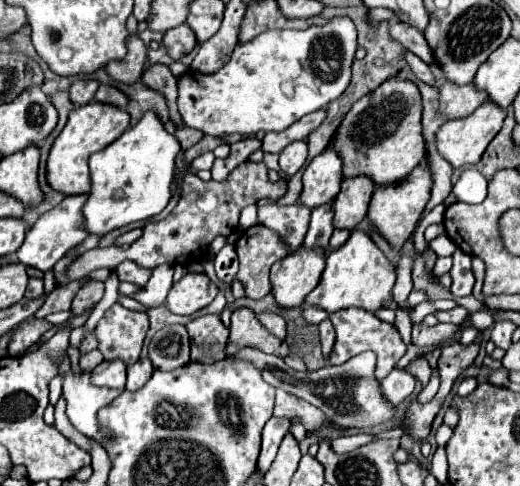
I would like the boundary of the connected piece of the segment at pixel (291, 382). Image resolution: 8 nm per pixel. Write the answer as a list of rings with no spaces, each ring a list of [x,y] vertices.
[[[243,348],[231,358],[251,358],[255,366],[259,366],[263,380],[271,382],[275,388],[283,388],[289,394],[317,406],[331,422],[347,428],[371,428],[375,424],[393,422],[393,406],[383,398],[379,390],[379,382],[375,380],[375,354],[363,352],[343,366],[323,366],[315,372],[295,372],[281,358],[273,354],[263,354],[253,348]]]

